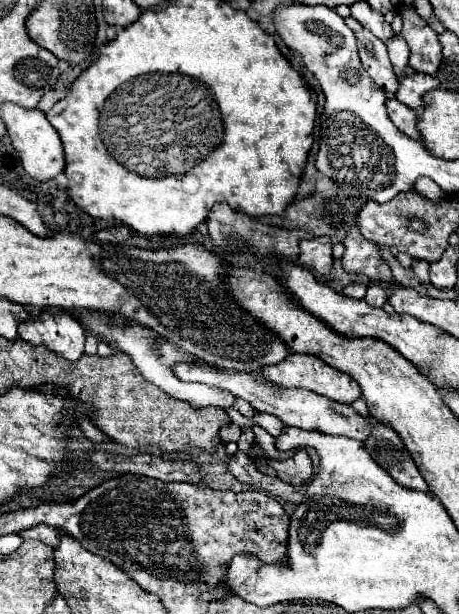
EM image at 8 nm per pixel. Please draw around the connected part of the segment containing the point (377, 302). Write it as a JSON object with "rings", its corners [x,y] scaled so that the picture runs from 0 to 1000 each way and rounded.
{"rings":[[[808,464],[808,467],[800,471],[795,490],[800,490],[804,497],[813,497],[813,500],[834,500],[834,493],[843,490],[843,477],[839,477],[839,471],[830,471],[830,467],[821,467],[821,464]]]}

